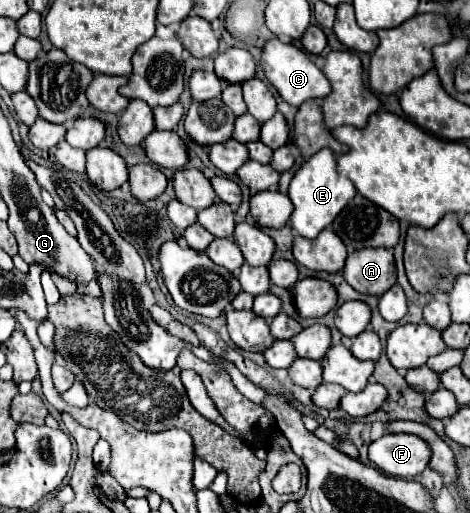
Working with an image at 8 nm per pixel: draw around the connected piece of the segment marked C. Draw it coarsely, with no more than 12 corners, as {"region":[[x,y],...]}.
{"region":[[265,42],[261,68],[291,106],[323,98],[329,80],[307,54]]}

